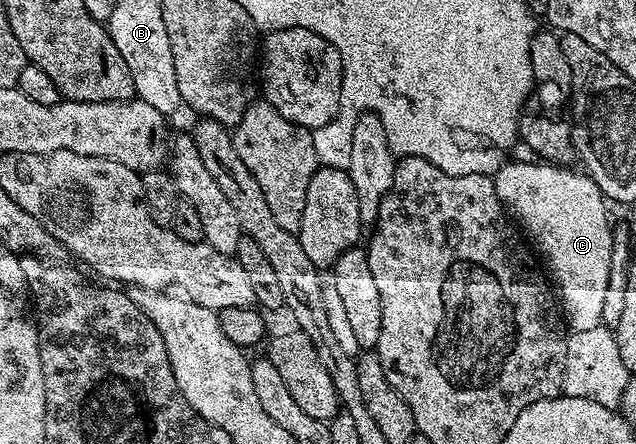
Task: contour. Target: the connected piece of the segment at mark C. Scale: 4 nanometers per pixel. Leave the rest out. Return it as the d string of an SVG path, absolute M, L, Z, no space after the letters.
M507 161L500 166L498 171L494 172L493 178L500 203L510 212L521 231L521 226L523 226L522 234L530 240L533 247L533 242L535 242L534 250L536 252L539 250L543 254L543 259L547 262L548 269L551 270L549 279L557 292L561 314L566 326L574 332L593 329L602 324L601 308L605 302L605 289L609 286L613 223L607 220L606 205L608 204L605 202L604 195L599 191L598 185L592 181L590 175L582 170L570 171L571 169L567 165L552 165L546 161Z

